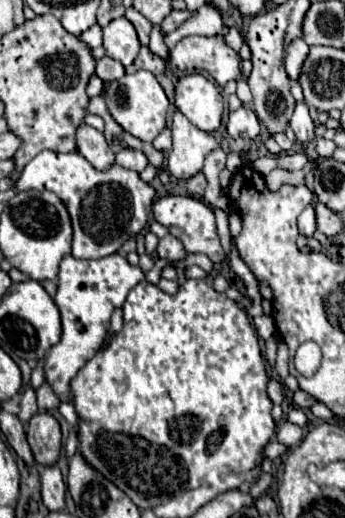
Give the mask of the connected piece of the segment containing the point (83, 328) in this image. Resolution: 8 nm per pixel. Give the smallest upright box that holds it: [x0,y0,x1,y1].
[45,253,145,399]

